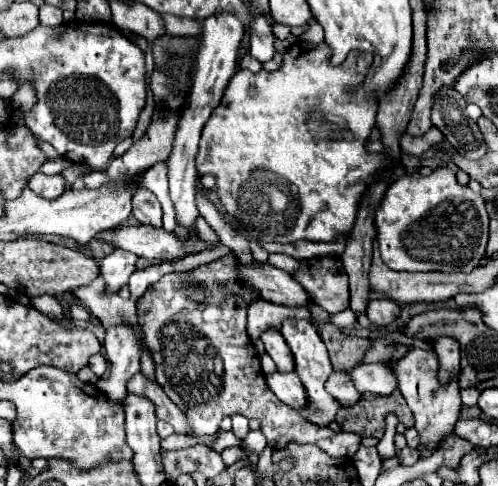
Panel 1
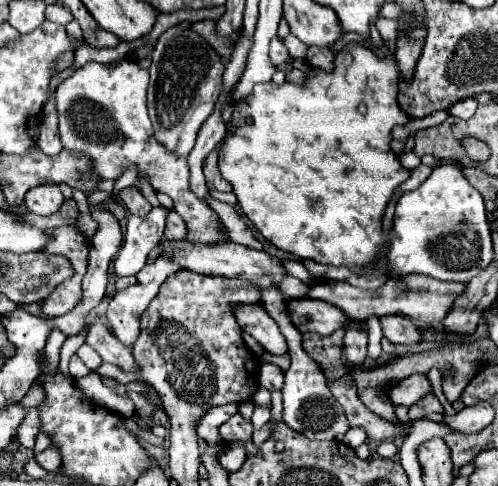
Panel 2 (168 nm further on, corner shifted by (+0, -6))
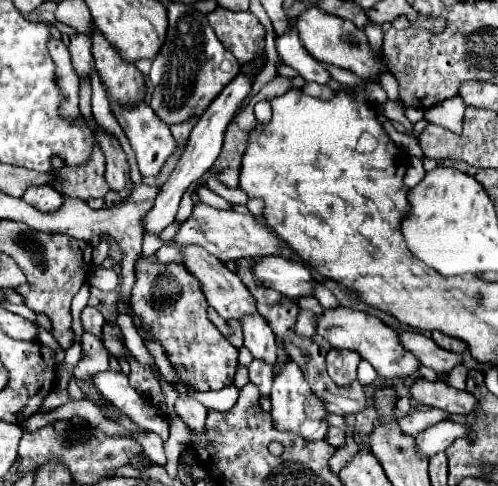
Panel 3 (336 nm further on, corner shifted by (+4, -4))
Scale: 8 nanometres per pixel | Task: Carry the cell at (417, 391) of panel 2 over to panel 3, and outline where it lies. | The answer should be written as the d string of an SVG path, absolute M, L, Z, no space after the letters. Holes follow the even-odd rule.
M416 378L410 386L410 396L416 402L422 402L430 408L442 408L450 414L468 414L474 410L476 398L464 390L452 388L446 382L430 382L424 378Z

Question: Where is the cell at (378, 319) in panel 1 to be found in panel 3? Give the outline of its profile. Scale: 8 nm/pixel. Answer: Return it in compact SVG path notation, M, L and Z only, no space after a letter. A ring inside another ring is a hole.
M398 330L398 338L408 352L412 352L424 366L432 368L434 372L450 372L456 364L460 364L460 354L436 346L436 342L432 342L432 338L422 332Z

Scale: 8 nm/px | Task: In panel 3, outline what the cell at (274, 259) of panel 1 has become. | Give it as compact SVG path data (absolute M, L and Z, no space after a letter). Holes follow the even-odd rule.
M302 296L302 298L296 298L296 304L298 304L300 308L308 308L308 310L312 310L314 314L324 312L324 308L318 304L318 300L316 300L314 296Z

